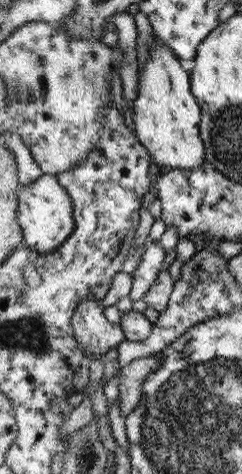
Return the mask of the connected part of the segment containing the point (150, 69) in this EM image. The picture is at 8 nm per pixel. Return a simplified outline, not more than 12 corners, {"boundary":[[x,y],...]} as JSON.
{"boundary":[[155,36],[133,102],[168,169],[206,162],[191,71]]}

